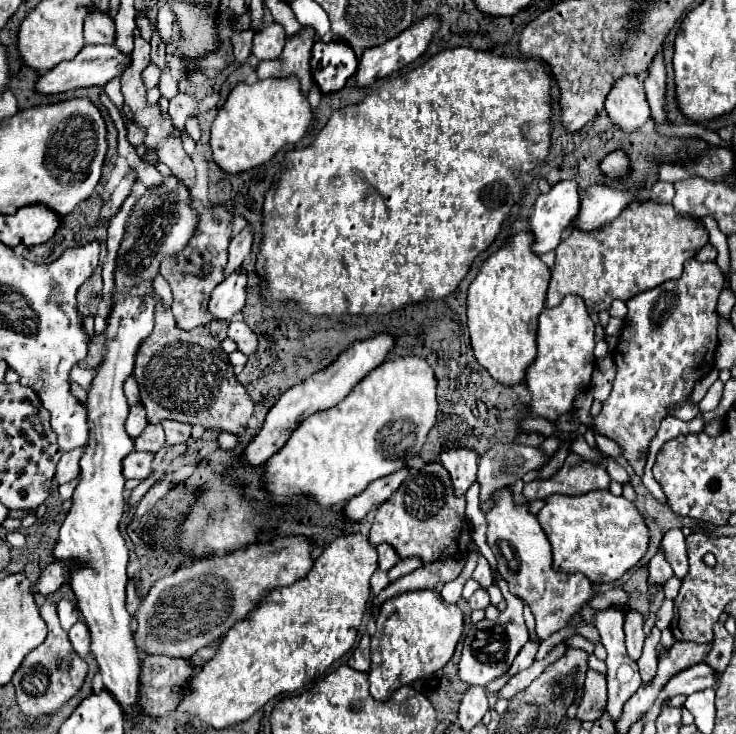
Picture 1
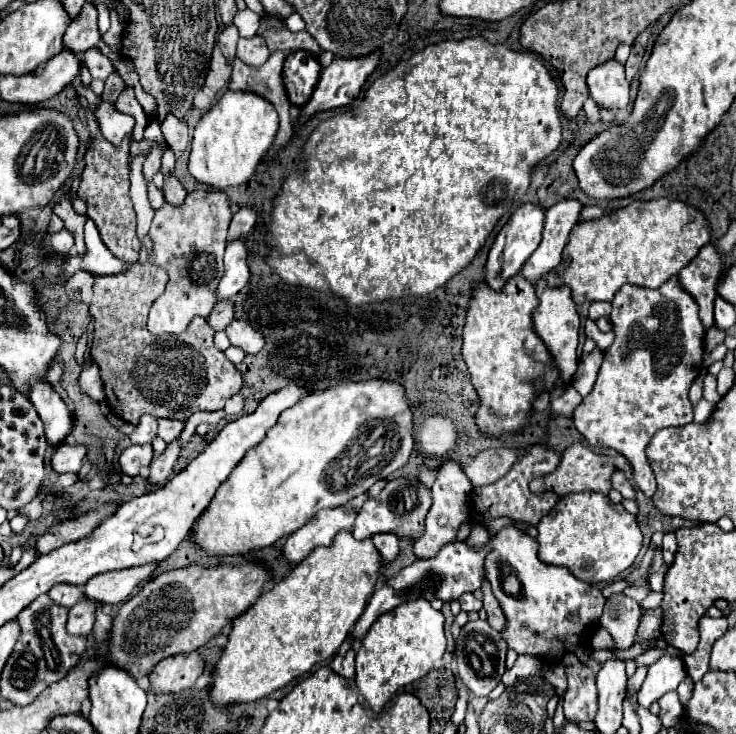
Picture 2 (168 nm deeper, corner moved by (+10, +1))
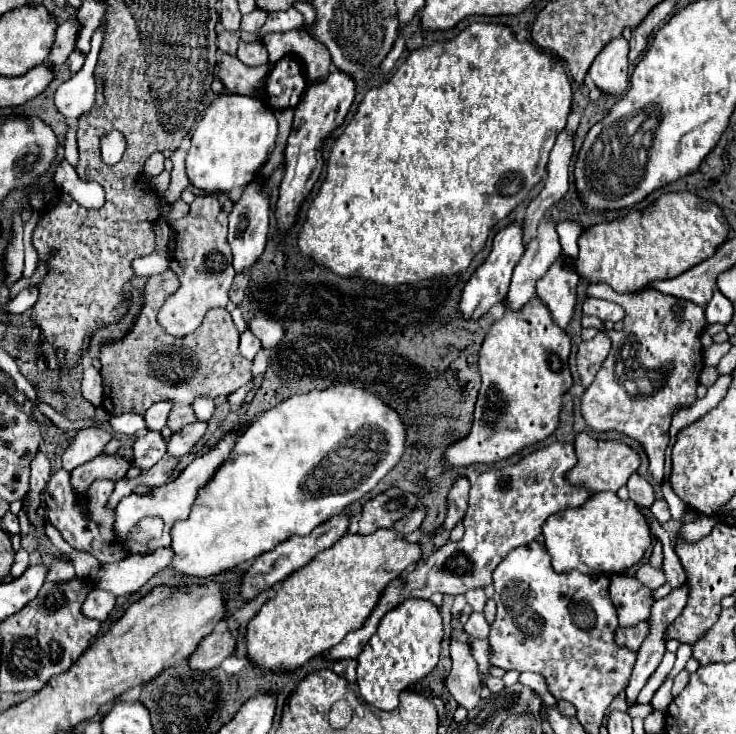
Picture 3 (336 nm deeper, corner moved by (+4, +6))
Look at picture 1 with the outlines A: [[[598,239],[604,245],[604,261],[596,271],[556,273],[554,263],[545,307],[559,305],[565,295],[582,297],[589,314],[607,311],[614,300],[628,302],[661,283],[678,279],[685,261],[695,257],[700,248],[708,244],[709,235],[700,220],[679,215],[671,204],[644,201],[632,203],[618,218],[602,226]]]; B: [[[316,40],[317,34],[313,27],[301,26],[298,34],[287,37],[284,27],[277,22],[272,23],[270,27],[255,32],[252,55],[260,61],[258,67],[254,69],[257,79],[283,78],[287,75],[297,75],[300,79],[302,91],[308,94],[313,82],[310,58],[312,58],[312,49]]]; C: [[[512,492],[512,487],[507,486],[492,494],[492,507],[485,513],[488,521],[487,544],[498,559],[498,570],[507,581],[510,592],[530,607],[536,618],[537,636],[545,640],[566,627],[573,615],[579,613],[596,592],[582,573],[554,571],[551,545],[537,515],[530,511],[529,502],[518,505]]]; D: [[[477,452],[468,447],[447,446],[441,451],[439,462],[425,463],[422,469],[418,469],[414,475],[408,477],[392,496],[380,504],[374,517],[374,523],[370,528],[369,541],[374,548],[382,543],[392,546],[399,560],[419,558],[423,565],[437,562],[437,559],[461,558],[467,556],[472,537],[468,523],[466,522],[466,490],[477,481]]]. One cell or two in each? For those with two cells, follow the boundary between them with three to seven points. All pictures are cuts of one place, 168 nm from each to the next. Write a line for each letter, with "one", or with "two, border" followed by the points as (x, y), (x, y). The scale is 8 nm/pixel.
A: one
B: two, border (287, 37), (281, 53), (276, 58), (265, 59), (260, 62)
C: one
D: two, border (438, 462), (449, 472), (453, 491), (463, 496)

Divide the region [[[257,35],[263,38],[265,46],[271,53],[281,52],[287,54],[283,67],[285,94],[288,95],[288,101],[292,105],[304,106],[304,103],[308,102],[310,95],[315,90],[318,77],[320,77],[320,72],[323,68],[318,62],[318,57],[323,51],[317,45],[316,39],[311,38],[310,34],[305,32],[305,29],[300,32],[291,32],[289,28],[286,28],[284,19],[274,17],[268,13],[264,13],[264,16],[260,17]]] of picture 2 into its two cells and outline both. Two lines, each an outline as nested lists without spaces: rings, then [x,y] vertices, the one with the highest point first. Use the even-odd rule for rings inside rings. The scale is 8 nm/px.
[[[264,13],[264,16],[260,17],[257,35],[263,38],[265,46],[271,53],[281,52],[288,55],[295,51],[303,51],[318,59],[323,52],[317,45],[316,39],[311,38],[305,29],[300,32],[291,32],[289,28],[286,28],[284,19],[268,13]]]
[[[303,51],[286,55],[283,67],[283,85],[288,101],[302,107],[315,90],[322,66],[316,57]]]

